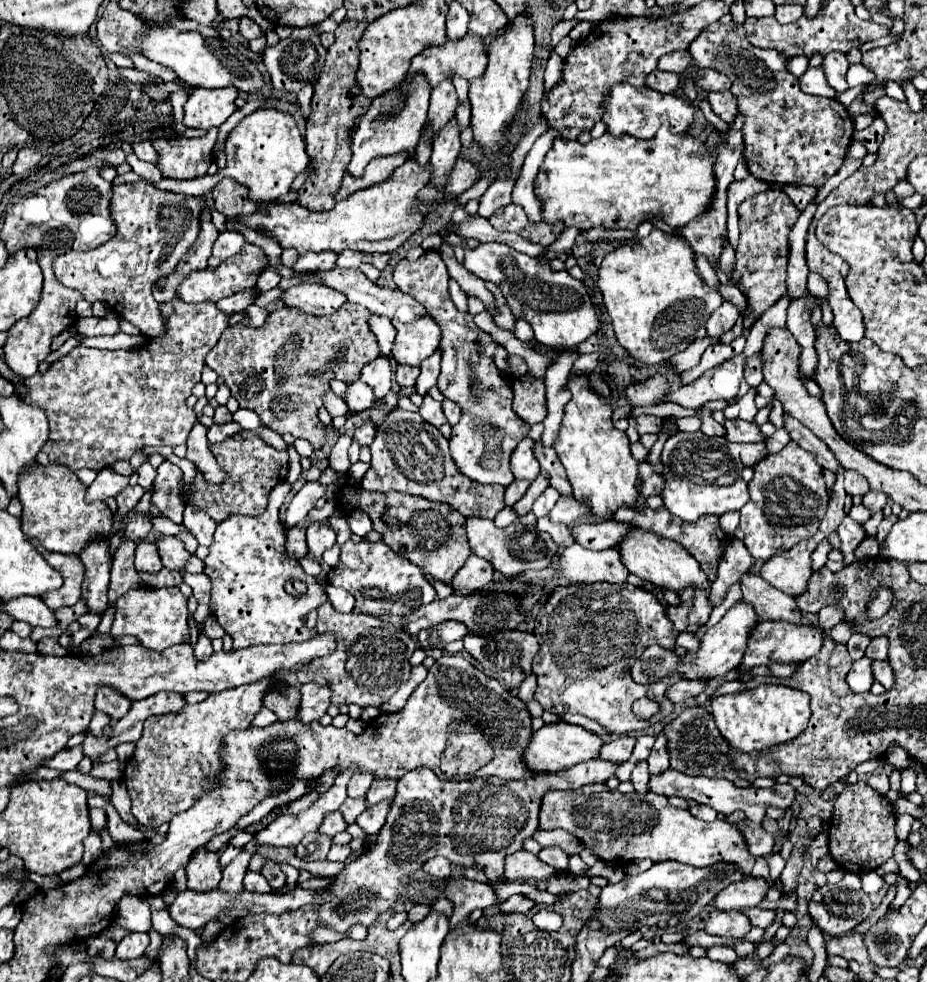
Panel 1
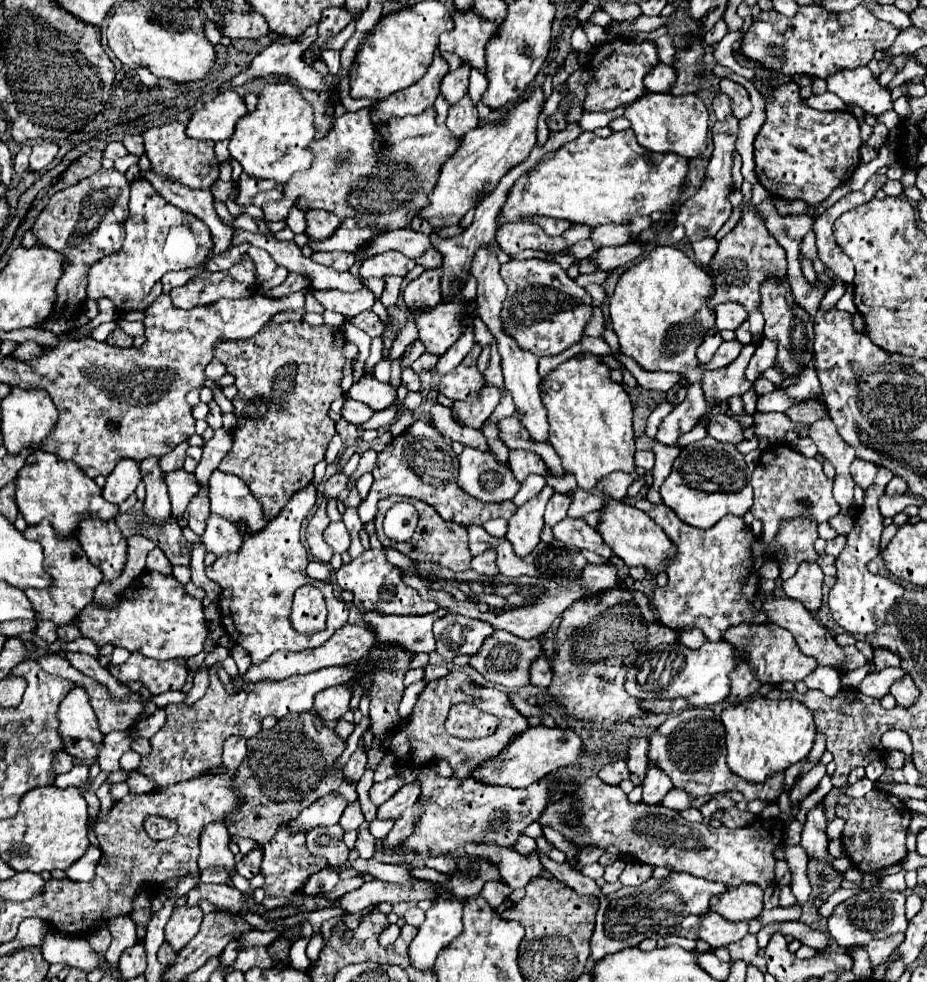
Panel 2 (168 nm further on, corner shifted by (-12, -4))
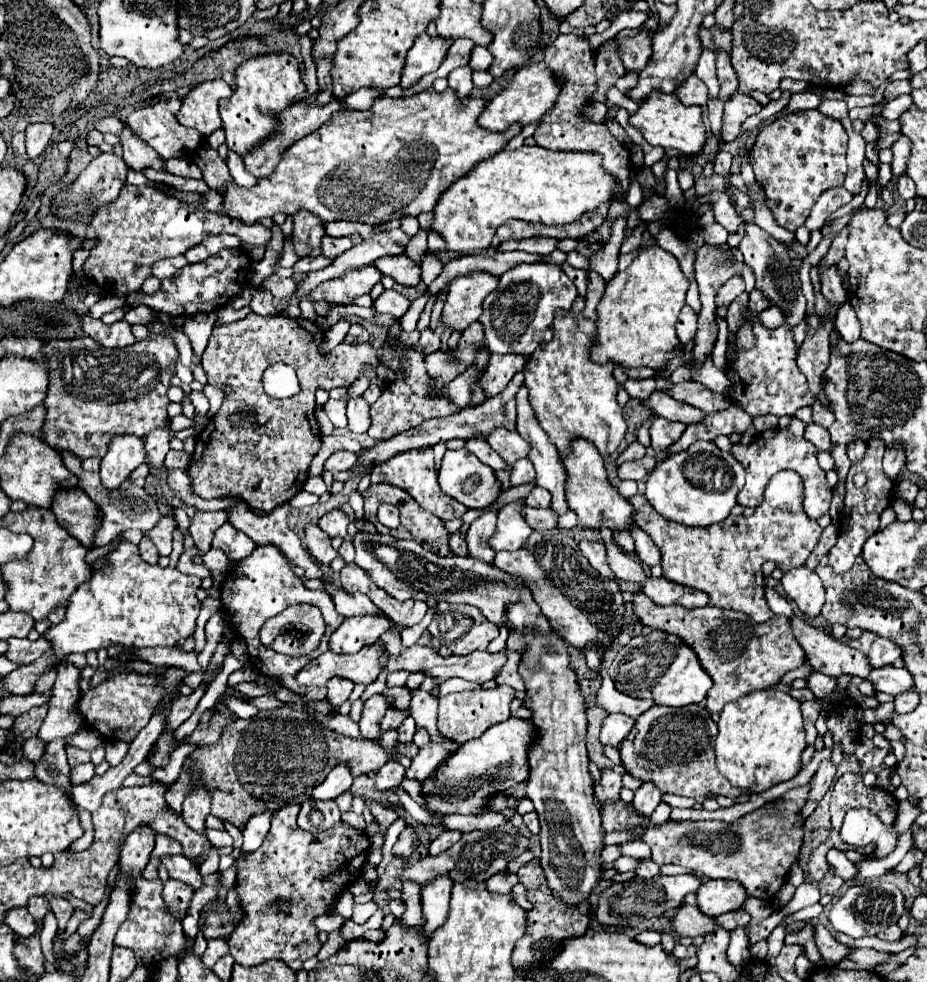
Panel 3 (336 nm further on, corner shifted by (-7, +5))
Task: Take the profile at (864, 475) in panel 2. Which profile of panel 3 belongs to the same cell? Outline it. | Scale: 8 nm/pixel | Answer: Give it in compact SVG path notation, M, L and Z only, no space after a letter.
M853 438L853 440L847 444L847 454L849 454L849 460L851 460L851 462L857 462L859 458L863 458L865 448L867 448L867 444L865 444L861 438Z

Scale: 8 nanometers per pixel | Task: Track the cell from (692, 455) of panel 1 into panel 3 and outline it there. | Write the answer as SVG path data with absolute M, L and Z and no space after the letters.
M695 442L689 450L659 462L645 486L645 498L661 516L683 526L705 528L729 516L739 490L745 486L745 470L731 452L721 452L713 442Z

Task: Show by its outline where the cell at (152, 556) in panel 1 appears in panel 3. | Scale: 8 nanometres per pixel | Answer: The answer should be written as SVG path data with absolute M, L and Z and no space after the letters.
M143 538L141 544L139 544L139 556L141 556L147 564L157 564L157 560L159 560L157 546L155 546L149 538Z

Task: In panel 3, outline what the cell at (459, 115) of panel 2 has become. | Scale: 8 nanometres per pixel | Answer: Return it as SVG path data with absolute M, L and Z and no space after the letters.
M461 66L461 68L455 68L451 70L451 74L447 76L449 78L449 86L461 96L461 98L467 98L473 90L473 82L471 82L471 68L469 66Z

